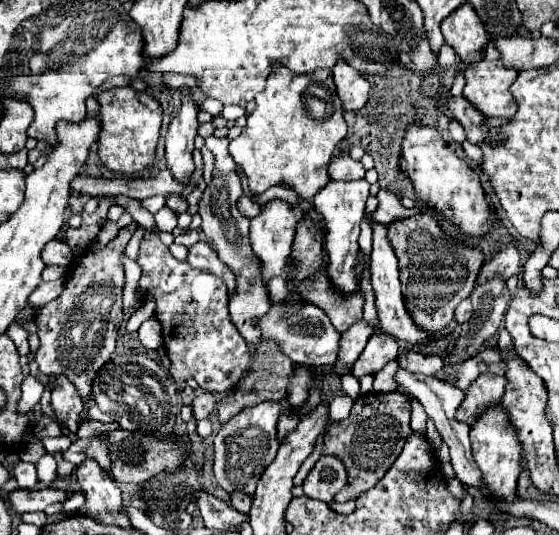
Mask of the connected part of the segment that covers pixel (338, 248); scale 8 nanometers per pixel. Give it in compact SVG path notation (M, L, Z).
M329 180L313 198L313 204L317 208L317 212L325 218L327 224L327 242L325 242L325 250L329 256L329 276L333 280L333 284L347 294L353 294L357 290L357 280L355 280L355 272L353 266L357 264L357 238L359 238L359 224L363 220L365 214L365 202L369 198L369 182L363 180Z

